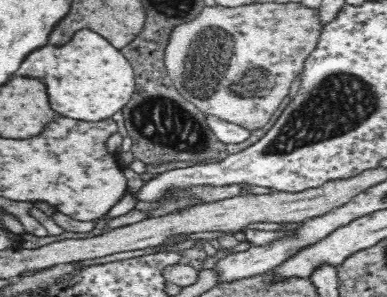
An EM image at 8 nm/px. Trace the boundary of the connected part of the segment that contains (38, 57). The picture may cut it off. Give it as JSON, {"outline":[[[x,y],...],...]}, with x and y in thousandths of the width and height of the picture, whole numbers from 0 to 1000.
{"outline":[[[202,104],[191,131],[160,158],[119,152],[83,172],[41,239],[52,259],[98,259],[124,286],[124,320],[134,367],[165,394],[212,407],[279,401],[310,374],[336,327],[346,323],[349,259],[336,205],[289,158],[264,118],[243,104]]]}

